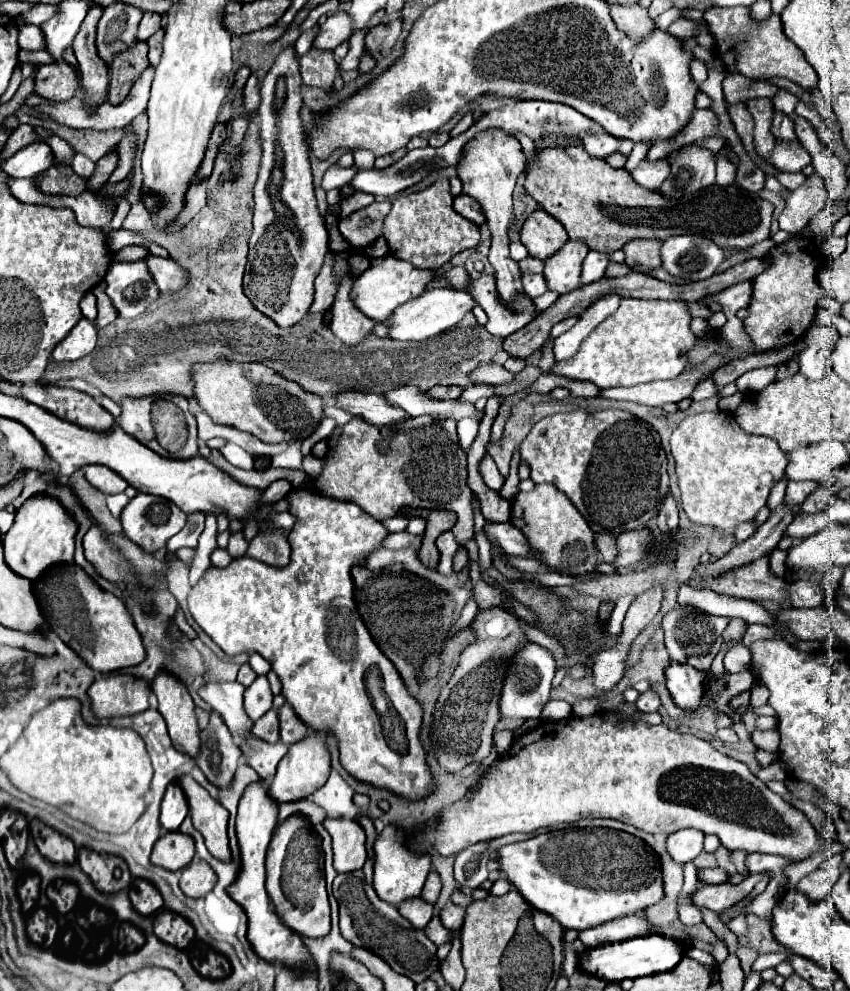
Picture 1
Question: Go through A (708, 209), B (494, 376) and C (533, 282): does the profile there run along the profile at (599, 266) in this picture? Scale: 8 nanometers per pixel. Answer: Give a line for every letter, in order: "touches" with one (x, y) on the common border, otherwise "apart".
A: touches (600, 251)
B: apart
C: apart

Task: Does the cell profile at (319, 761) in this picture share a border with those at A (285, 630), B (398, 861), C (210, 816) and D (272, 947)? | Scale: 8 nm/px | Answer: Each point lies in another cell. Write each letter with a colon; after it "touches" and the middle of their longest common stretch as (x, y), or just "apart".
A: touches (321, 731)
B: apart
C: apart
D: touches (269, 797)

